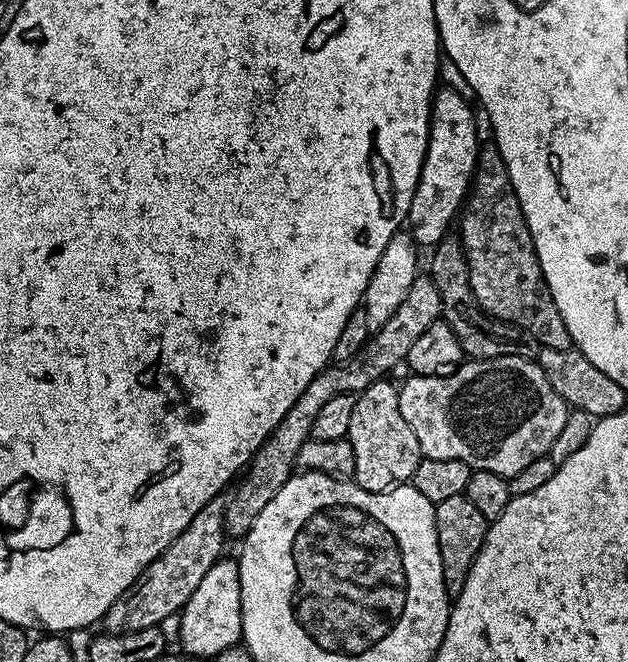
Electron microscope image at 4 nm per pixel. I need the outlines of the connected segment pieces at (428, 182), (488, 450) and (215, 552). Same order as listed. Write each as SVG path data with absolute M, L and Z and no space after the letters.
M441 87L432 97L432 120L428 123L428 145L420 171L420 181L410 202L407 223L412 224L410 235L421 249L431 250L439 240L449 235L451 226L457 219L462 205L470 191L472 177L478 163L481 141L476 141L476 116L472 113L471 103L452 88Z
M520 354L472 358L449 376L412 374L407 378L405 384L399 385L400 409L402 418L406 418L410 430L414 430L414 438L418 438L421 453L427 458L461 460L474 470L493 472L505 478L518 474L518 470L534 462L534 458L551 453L554 438L558 438L562 426L566 426L570 411L565 400L554 394L550 382L546 382L546 374L542 374L539 363Z
M223 495L215 496L191 519L182 532L147 570L119 595L102 621L103 631L107 635L133 633L136 630L159 627L170 616L177 615L184 607L190 595L205 578L210 566L216 564L223 555L222 548L226 533L224 516L227 499Z

